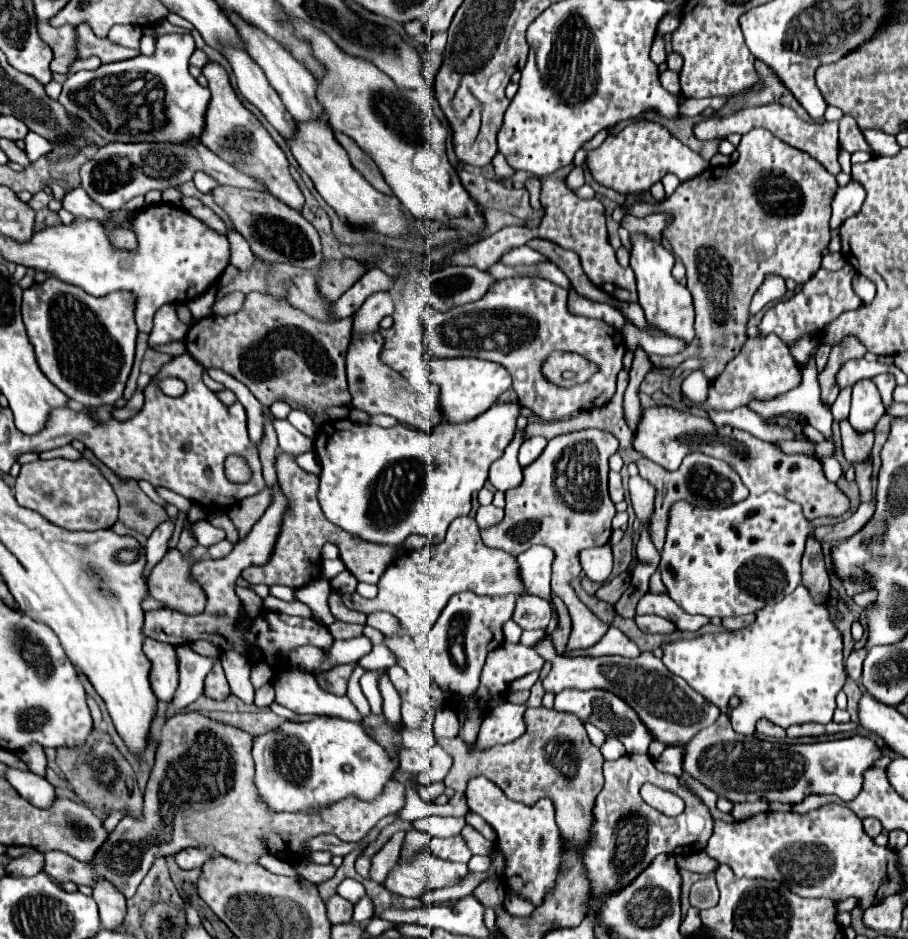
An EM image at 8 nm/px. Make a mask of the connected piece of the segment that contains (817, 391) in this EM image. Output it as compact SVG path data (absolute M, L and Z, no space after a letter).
M811 366L809 372L803 372L803 384L789 390L787 394L781 394L769 402L749 402L749 408L755 410L757 414L761 416L775 416L775 414L783 414L783 412L795 412L799 416L803 416L813 428L817 428L825 440L833 440L833 430L831 430L831 424L833 424L833 416L831 416L831 410L821 402L821 388L819 388L819 382L817 382L817 368Z

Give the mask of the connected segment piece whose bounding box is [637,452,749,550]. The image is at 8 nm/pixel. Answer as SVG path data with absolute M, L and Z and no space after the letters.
M691 452L689 456L685 456L685 460L675 472L669 472L661 468L659 464L653 464L651 460L645 460L645 458L639 458L637 466L639 466L639 476L645 478L649 484L653 484L657 490L655 512L651 518L651 538L657 550L663 548L665 528L669 524L669 508L677 500L689 500L691 504L697 504L699 508L727 508L729 504L737 504L749 496L749 490L743 486L741 478L737 476L733 468L729 468L727 462L705 456L701 452Z

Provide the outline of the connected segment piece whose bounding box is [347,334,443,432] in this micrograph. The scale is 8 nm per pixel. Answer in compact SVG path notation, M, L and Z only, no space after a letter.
M381 334L363 336L359 342L351 340L351 346L347 350L347 380L351 392L351 406L369 414L389 414L395 416L401 424L415 426L423 432L433 432L433 428L443 422L437 406L437 388L431 386L429 392L415 392L399 372L381 362L381 348Z

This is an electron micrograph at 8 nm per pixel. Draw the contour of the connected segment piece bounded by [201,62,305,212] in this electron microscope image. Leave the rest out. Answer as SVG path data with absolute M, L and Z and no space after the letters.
M207 62L203 66L203 74L209 82L211 100L205 112L205 128L201 132L201 142L217 156L221 156L225 162L233 164L239 172L245 172L247 176L253 176L255 180L261 180L265 184L265 190L285 202L287 206L301 212L305 198L297 186L297 182L289 174L289 162L285 152L277 146L277 142L269 136L269 132L263 128L263 124L251 114L241 100L237 98L235 90L229 84L229 76L225 68L217 62Z

